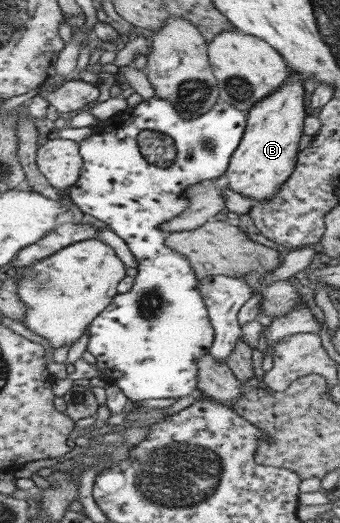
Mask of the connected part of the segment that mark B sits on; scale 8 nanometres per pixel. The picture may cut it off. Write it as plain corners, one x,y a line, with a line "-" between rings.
289,72
289,79
273,93
256,101
246,113
244,132
235,151
229,159
223,180
227,188
243,194
253,203
273,197
282,183
291,175
302,135
304,79

